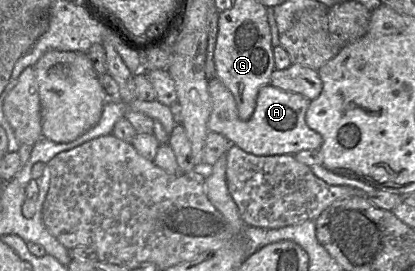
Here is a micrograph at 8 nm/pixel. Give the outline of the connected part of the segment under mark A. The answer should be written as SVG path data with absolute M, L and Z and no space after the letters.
M218 77L211 79L208 86L212 103L209 131L222 134L242 150L257 156L267 156L295 155L302 150L321 148L322 136L311 129L305 120L311 100L301 94L265 85L258 92L254 113L244 121L239 118L233 94Z

